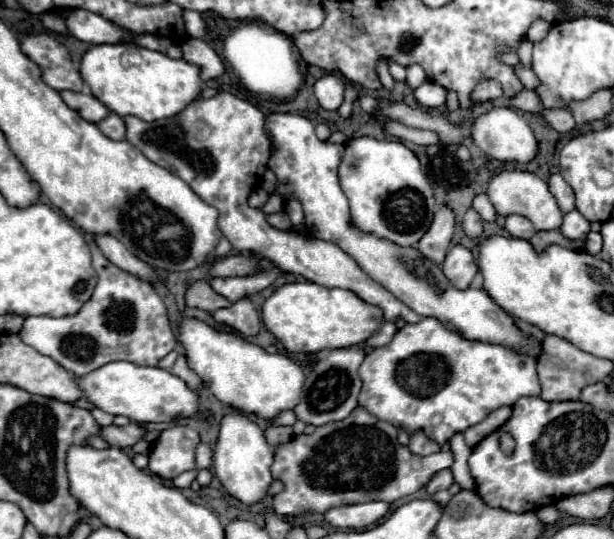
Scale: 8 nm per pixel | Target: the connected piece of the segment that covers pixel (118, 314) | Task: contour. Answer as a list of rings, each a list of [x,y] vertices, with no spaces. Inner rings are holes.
[[[87,237],[87,243],[91,247],[93,267],[97,271],[97,287],[91,299],[69,317],[25,317],[19,337],[23,343],[35,347],[41,355],[55,359],[75,377],[119,359],[129,363],[157,365],[159,359],[163,359],[177,345],[161,297],[151,283],[141,281],[139,277],[107,261],[91,237]]]

